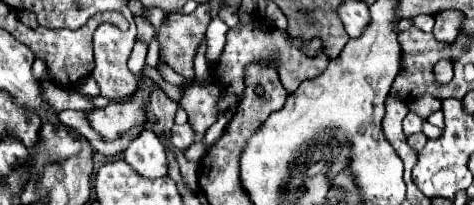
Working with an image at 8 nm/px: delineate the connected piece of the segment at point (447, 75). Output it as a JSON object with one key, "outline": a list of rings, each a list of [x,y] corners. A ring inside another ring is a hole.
{"outline":[[[439,60],[433,68],[433,74],[439,84],[449,84],[453,78],[453,64],[449,60]]]}

